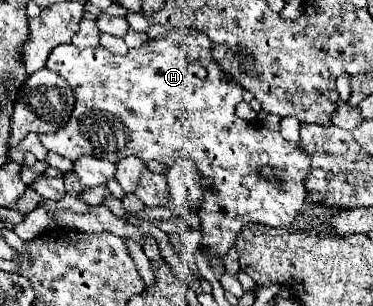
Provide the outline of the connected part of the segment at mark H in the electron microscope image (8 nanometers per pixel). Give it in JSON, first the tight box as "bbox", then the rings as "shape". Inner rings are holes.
{"bbox":[40,29,310,265],"shape":[[[186,29],[186,31],[172,31],[168,35],[162,35],[160,39],[152,39],[148,43],[144,43],[142,47],[136,47],[136,49],[130,49],[126,55],[114,55],[110,51],[106,51],[104,47],[86,47],[86,49],[80,49],[76,45],[58,45],[48,61],[46,61],[46,69],[58,73],[60,77],[66,77],[66,81],[70,81],[72,89],[74,89],[74,113],[70,117],[70,121],[66,123],[64,129],[56,131],[56,133],[46,133],[46,135],[40,135],[42,139],[42,145],[52,151],[52,153],[58,153],[70,161],[78,161],[78,157],[82,155],[92,155],[92,157],[98,157],[98,159],[104,159],[104,161],[110,161],[110,163],[118,163],[120,159],[124,157],[138,157],[142,161],[150,161],[150,159],[156,159],[158,163],[162,165],[172,165],[174,161],[178,159],[192,159],[198,173],[202,173],[202,177],[206,177],[206,185],[210,185],[210,197],[206,197],[206,201],[202,201],[202,209],[198,209],[198,215],[200,215],[200,221],[202,221],[202,241],[200,241],[200,253],[202,257],[212,265],[218,265],[222,263],[220,259],[226,257],[226,253],[230,251],[230,247],[236,243],[236,235],[240,233],[240,229],[246,225],[246,223],[262,223],[262,225],[270,225],[270,227],[288,227],[298,211],[302,209],[302,203],[304,203],[304,187],[302,187],[302,181],[306,179],[306,175],[310,173],[310,161],[306,159],[306,153],[296,145],[296,143],[290,143],[286,141],[278,131],[274,129],[268,129],[266,125],[260,125],[260,123],[252,123],[252,121],[244,121],[236,115],[236,105],[242,101],[242,85],[238,85],[236,81],[230,81],[230,77],[226,77],[226,73],[222,73],[222,69],[218,69],[218,63],[214,61],[212,57],[212,41],[196,31],[196,29]],[[262,165],[270,165],[274,169],[280,169],[280,175],[288,181],[294,179],[294,183],[286,183],[284,189],[280,189],[282,185],[274,187],[270,183],[262,183],[258,181],[256,177],[256,169],[262,167]]]}

